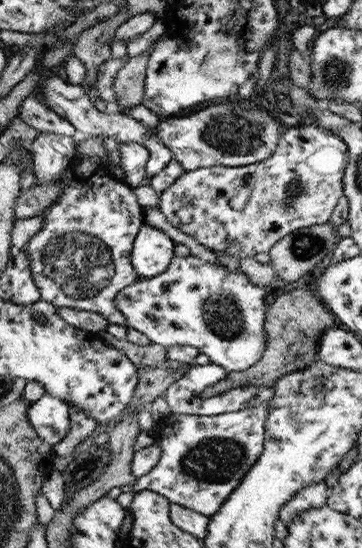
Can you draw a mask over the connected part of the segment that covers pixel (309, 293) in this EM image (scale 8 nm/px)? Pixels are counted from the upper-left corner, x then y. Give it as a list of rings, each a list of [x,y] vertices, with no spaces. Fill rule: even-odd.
[[[310,287],[294,289],[278,296],[266,312],[265,334],[268,337],[268,348],[261,360],[246,371],[230,371],[222,381],[206,387],[199,396],[208,399],[233,387],[274,386],[275,381],[283,375],[304,369],[319,359],[321,333],[334,327],[334,316],[332,310],[319,300],[319,295]]]

